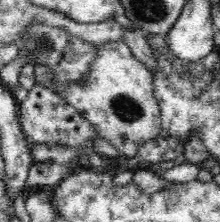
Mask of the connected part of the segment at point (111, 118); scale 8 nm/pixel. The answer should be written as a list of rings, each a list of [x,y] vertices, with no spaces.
[[[125,41],[97,45],[89,69],[77,81],[57,83],[53,91],[85,117],[97,133],[97,139],[109,141],[129,159],[133,159],[147,141],[157,139],[163,129],[161,105],[153,93],[151,69],[133,55]]]

